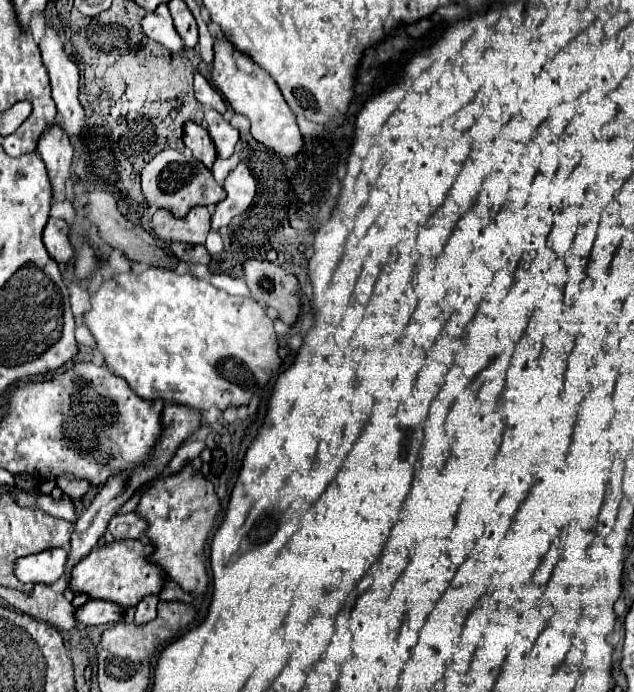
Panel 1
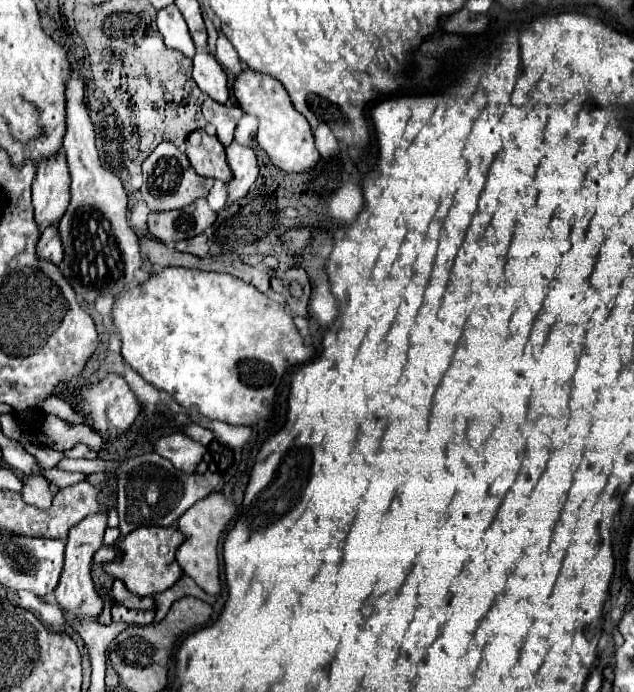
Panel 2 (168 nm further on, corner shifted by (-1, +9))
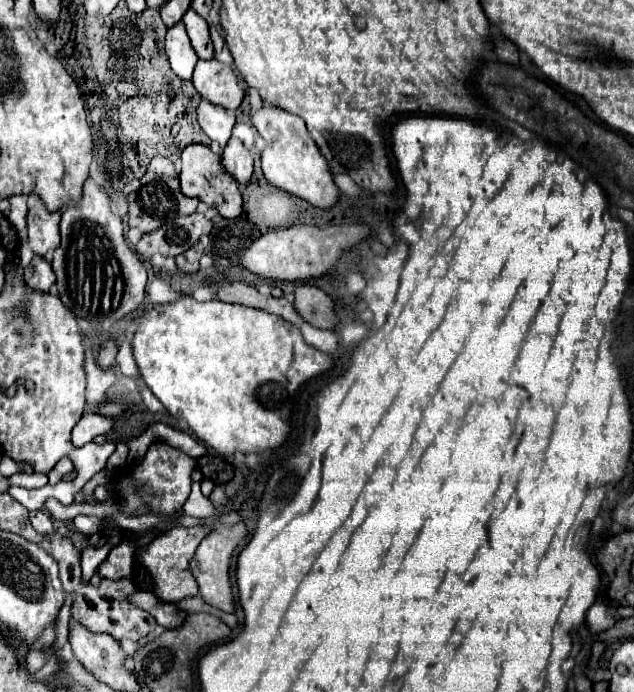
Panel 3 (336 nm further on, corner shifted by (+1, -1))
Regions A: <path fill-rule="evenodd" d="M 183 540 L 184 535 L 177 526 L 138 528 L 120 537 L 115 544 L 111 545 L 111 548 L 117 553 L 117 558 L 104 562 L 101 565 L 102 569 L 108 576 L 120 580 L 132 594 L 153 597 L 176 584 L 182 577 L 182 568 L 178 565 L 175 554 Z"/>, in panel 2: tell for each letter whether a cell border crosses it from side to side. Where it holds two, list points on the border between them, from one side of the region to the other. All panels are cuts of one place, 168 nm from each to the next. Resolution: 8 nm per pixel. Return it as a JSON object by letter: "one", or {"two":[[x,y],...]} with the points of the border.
{"A":"one"}

